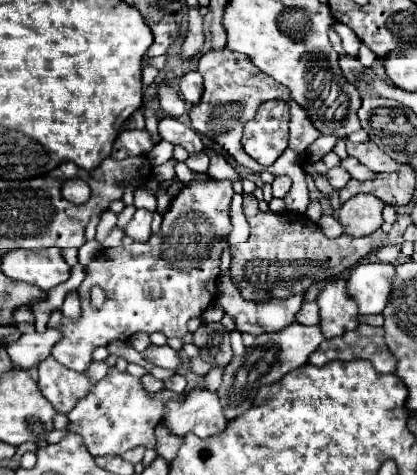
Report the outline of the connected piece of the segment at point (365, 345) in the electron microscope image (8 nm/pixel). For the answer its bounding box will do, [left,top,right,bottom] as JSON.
[309,324,397,372]

